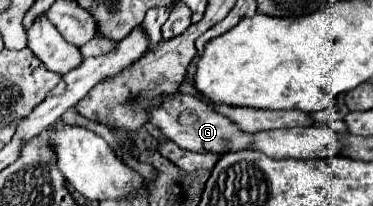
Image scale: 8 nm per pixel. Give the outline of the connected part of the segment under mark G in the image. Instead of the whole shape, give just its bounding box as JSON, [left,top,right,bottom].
[150,93,254,155]

